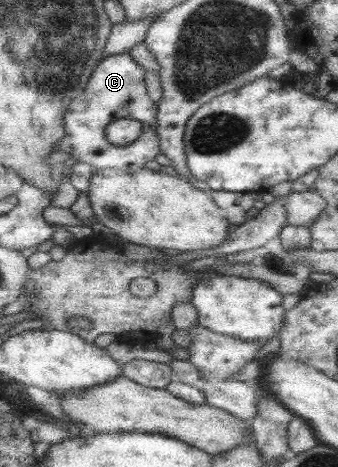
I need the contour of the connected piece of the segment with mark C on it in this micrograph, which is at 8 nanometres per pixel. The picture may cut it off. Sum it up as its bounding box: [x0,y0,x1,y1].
[54,53,159,173]

